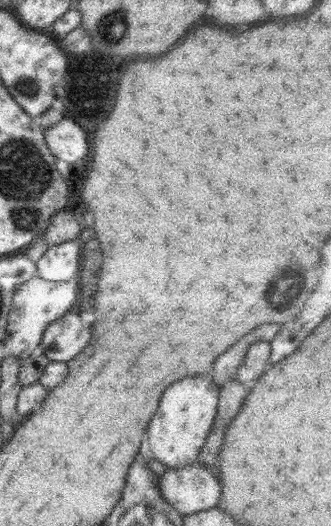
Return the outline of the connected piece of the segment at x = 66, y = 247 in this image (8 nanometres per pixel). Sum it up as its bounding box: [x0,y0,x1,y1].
[36,239,81,282]

